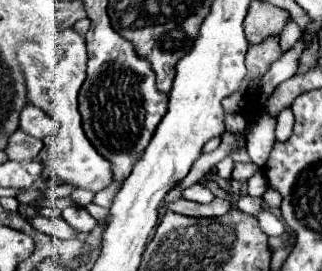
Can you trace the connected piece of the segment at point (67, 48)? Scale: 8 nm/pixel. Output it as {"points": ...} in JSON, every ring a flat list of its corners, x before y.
{"points":[[65,28,57,34,57,40,47,42,41,48,39,48,39,42,25,40,19,44,17,60,25,76,29,104,41,108,59,124,59,132,55,140,57,144,53,146,57,156,49,156,47,160,55,176,61,178,65,184,73,184,77,188,85,188,91,192,99,192,107,188,113,182,111,162,103,158,85,136,83,126,81,126,81,114,77,110,77,94,85,80,88,62,85,38,79,36,73,28]]}

